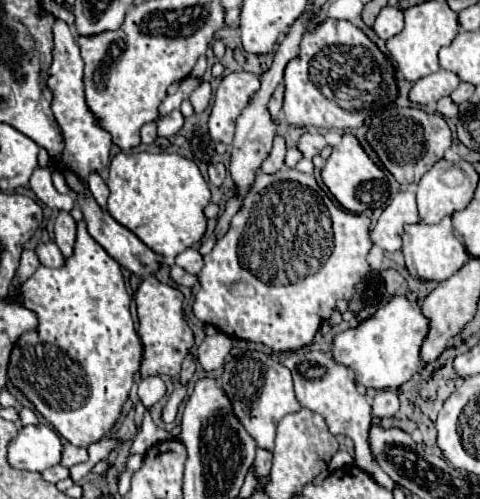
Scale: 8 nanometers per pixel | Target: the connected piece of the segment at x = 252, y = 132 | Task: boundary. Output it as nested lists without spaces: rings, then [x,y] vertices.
[[[297,19],[291,27],[291,33],[283,39],[283,43],[279,45],[279,51],[275,53],[275,59],[273,59],[273,65],[271,69],[261,77],[261,89],[253,95],[251,99],[251,105],[239,115],[237,119],[237,129],[235,129],[235,139],[233,139],[233,145],[231,145],[231,163],[229,163],[229,173],[237,185],[237,191],[241,193],[247,193],[253,185],[253,179],[257,175],[257,171],[261,169],[261,163],[265,161],[269,149],[271,149],[271,143],[273,143],[273,137],[275,137],[275,129],[277,125],[273,123],[273,119],[269,119],[269,111],[265,111],[267,107],[267,101],[271,99],[275,87],[283,81],[283,69],[285,65],[289,63],[289,59],[293,59],[299,51],[299,41],[301,41],[301,35],[305,33],[305,27],[303,27],[303,21]]]

